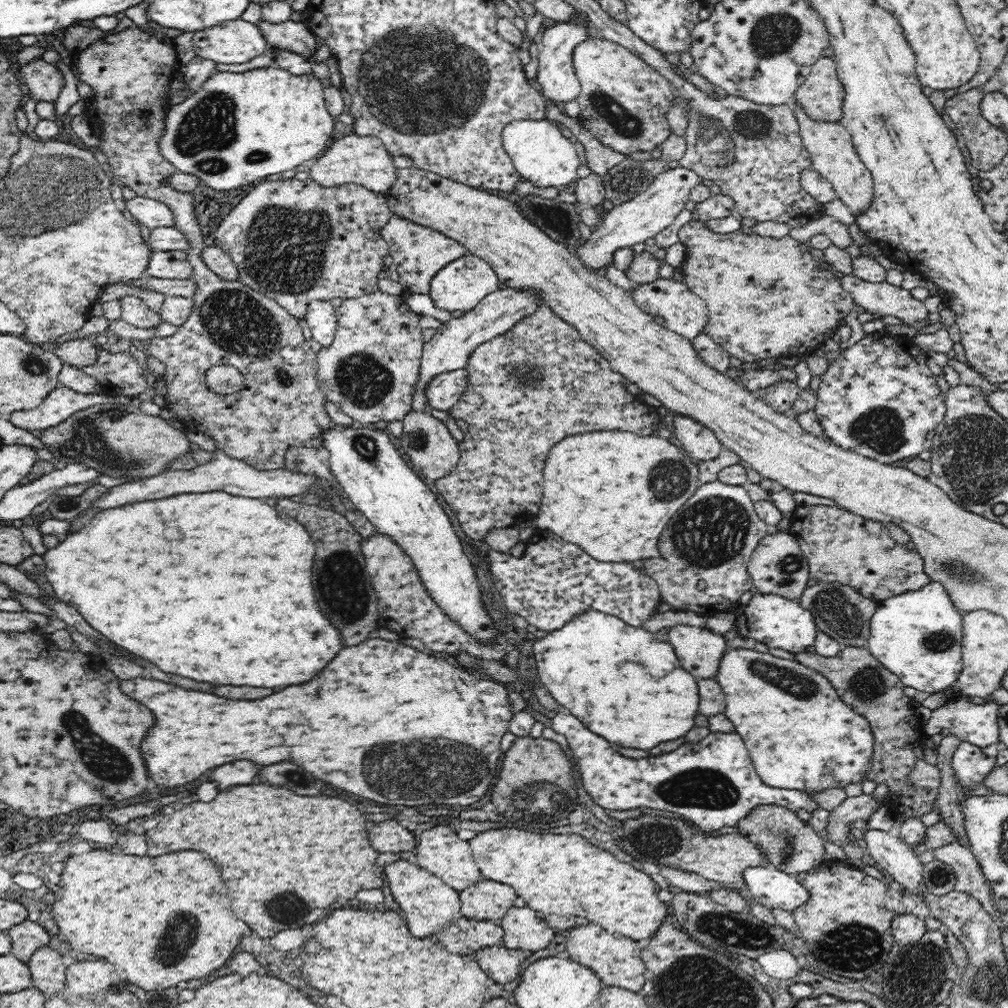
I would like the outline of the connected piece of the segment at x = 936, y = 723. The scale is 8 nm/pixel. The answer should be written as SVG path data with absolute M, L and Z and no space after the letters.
M961 694L959 699L956 697L947 700L944 706L931 712L931 718L925 722L925 734L932 737L940 734L946 728L960 740L984 748L999 741L998 710L1000 710L1000 705L995 701L988 700L988 703L974 705L974 701L970 700L970 697Z

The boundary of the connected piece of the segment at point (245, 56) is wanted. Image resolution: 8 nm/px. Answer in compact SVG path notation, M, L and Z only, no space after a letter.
M241 19L193 33L195 54L218 64L244 64L270 47L257 24Z

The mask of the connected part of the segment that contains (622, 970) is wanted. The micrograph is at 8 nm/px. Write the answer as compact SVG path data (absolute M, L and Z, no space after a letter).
M596 924L574 928L566 934L566 956L570 956L574 962L591 968L601 979L604 986L620 987L635 993L644 986L644 981L649 977L645 962L642 960L642 949L637 941L630 940L626 936L614 936L608 934Z

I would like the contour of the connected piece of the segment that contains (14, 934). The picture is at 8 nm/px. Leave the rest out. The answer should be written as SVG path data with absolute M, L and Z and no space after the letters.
M29 919L9 928L7 933L11 936L11 953L23 963L27 963L40 947L48 947L52 939L45 927Z

